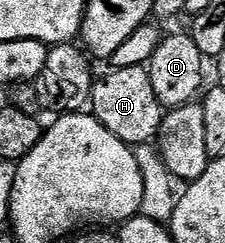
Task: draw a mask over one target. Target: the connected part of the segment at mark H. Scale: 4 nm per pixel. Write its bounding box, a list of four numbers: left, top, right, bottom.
[89,65,165,148]

